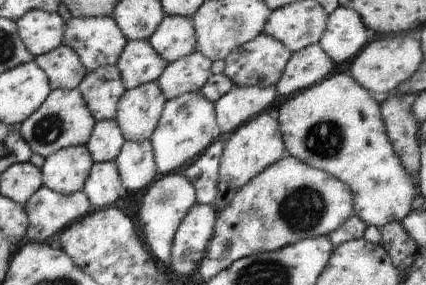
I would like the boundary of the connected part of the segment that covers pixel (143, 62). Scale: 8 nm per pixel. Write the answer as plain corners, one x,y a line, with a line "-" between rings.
149,40
128,41
116,64
125,90
158,81
168,66
150,45

